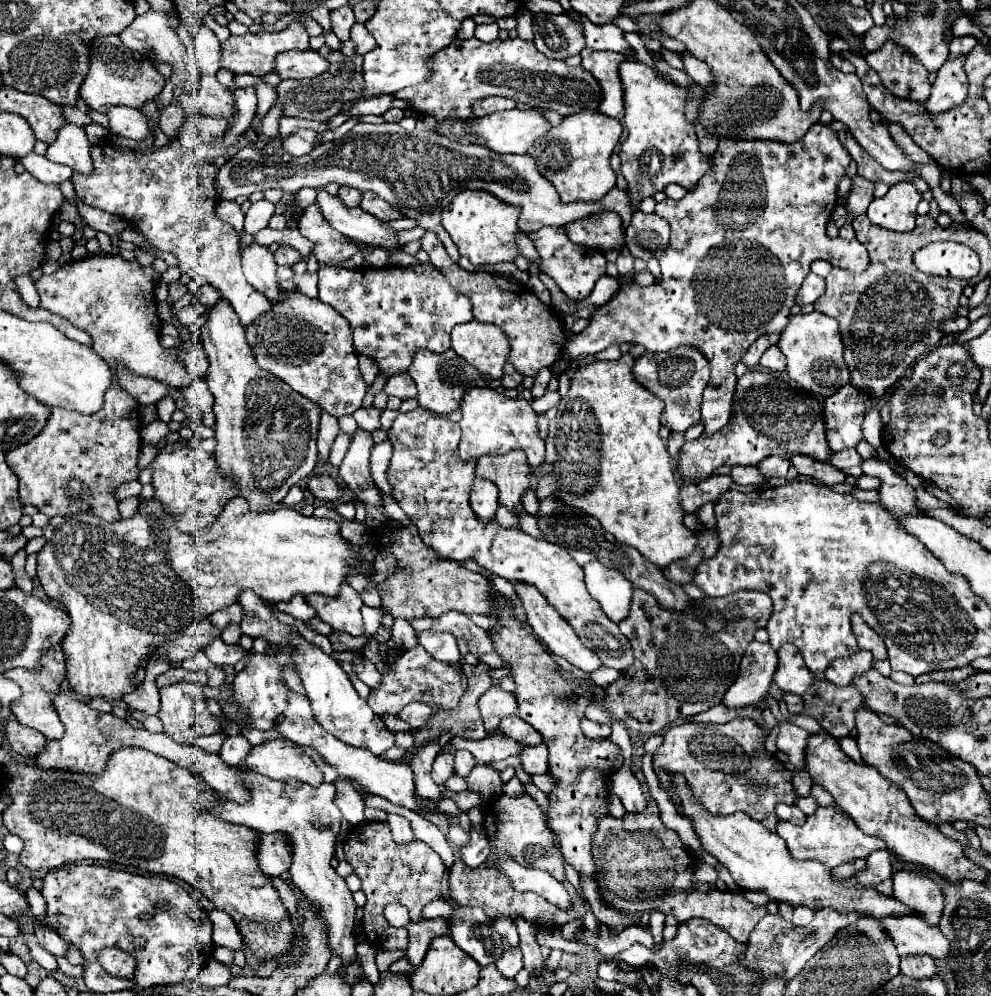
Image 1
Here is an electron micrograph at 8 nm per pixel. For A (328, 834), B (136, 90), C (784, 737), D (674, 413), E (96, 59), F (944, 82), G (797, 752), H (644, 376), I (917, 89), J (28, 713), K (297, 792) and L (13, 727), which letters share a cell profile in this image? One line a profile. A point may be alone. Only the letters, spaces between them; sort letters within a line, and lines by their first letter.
A K
B E
C G
D H
F
I
J
L

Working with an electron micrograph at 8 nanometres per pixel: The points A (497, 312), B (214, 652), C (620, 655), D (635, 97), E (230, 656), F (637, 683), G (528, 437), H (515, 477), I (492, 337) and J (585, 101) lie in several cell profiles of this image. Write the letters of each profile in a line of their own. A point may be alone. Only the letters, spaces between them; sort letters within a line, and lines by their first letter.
A
B E
C
D
F
G
H
I
J

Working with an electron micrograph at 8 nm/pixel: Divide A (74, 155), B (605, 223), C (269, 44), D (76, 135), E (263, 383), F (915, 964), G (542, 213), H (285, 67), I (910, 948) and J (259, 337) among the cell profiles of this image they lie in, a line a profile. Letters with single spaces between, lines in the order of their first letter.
A D
B
C
E
F
G
H
I
J

